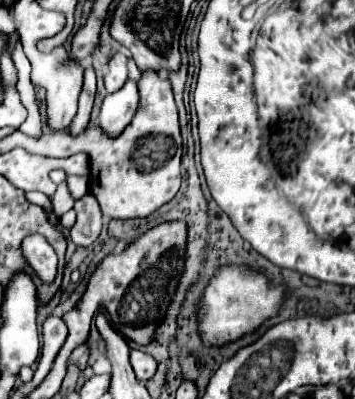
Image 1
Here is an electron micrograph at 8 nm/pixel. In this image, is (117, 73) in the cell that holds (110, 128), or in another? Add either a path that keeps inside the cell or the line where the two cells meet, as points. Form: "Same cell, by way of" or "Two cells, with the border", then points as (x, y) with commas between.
Two cells, with the border (107, 94), (119, 90), (124, 85), (124, 82), (127, 81), (128, 78)

